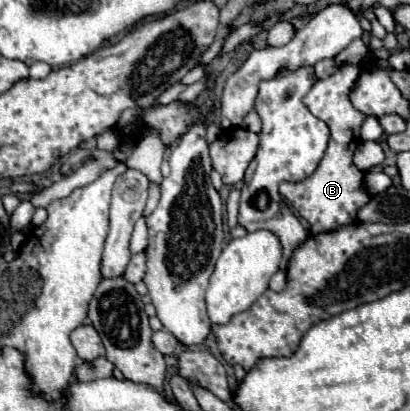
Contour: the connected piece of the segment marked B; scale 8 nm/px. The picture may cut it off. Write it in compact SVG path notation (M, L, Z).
M343 65L327 79L316 81L304 97L303 102L311 113L327 123L331 131L329 147L323 161L317 165L315 173L301 183L281 183L281 195L299 211L299 215L311 225L311 233L335 231L343 225L351 225L357 221L357 211L369 201L367 191L363 189L363 173L353 165L353 153L359 143L359 129L365 121L363 113L359 113L347 93L351 85L355 85L355 77L359 77L357 65Z

